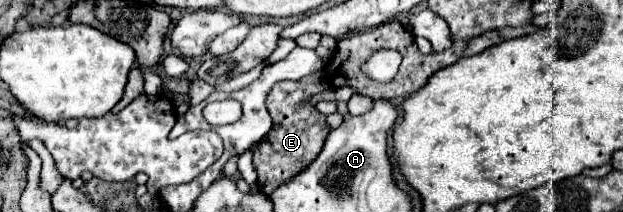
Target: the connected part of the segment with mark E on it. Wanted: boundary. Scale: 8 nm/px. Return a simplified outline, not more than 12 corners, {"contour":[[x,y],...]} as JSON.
{"contour":[[322,72],[278,82],[274,126],[252,148],[270,196],[322,152],[330,126],[310,98]]}

